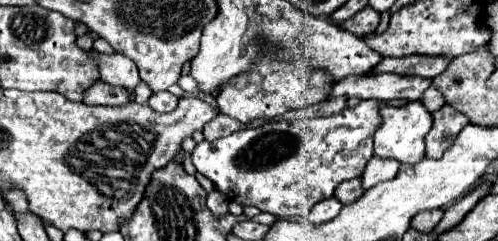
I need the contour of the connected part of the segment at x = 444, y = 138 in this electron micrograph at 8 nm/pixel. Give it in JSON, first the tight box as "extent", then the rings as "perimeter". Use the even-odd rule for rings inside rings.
{"extent":[425,105,469,159],"perimeter":[[[443,105],[439,111],[433,113],[433,127],[425,137],[425,157],[437,159],[441,157],[455,141],[455,135],[469,123],[469,119],[457,113],[451,105]]]}

